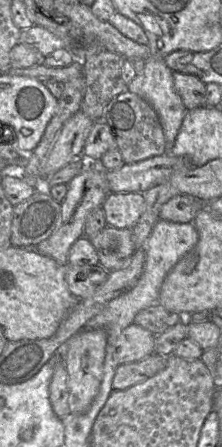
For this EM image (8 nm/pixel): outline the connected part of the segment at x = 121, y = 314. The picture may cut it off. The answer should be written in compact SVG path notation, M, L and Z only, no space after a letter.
M159 219L144 244L146 260L142 274L137 283L128 291L111 300L95 317L90 319L81 330L103 329L107 333L107 345L103 367L103 398L110 395L112 380L119 366L116 362L116 342L121 332L133 324L136 314L150 306L159 305L159 295L162 284L175 264L197 244L199 235L192 222L176 223Z

